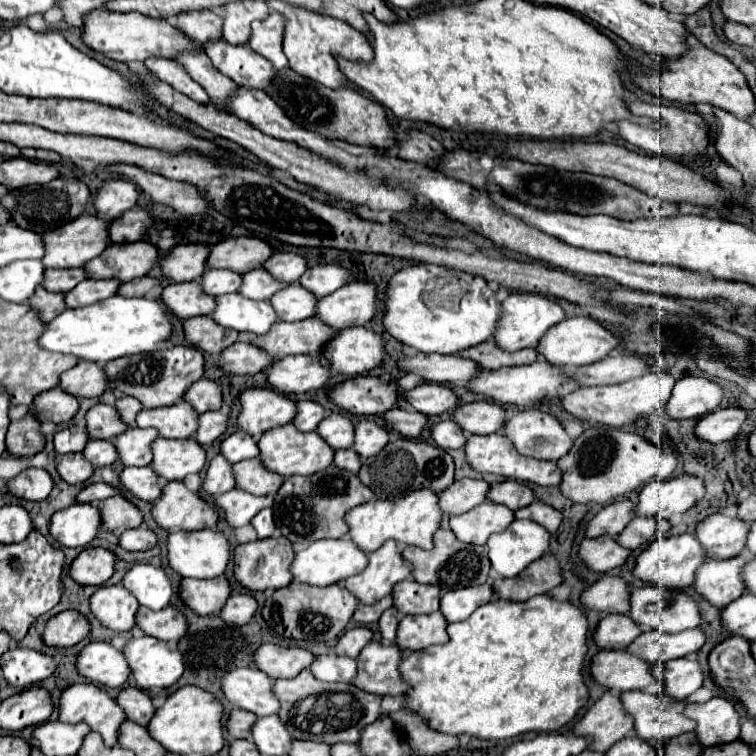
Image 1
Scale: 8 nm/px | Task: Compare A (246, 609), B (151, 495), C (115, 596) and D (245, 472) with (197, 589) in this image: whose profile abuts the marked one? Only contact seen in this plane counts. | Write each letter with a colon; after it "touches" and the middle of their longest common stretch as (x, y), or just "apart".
A: touches (225, 603)
B: apart
C: apart
D: apart

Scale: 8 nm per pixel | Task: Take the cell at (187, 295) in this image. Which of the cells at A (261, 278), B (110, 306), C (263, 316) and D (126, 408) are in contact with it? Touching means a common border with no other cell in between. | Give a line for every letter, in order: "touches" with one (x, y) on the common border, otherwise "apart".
A: apart
B: touches (164, 305)
C: touches (215, 306)
D: apart

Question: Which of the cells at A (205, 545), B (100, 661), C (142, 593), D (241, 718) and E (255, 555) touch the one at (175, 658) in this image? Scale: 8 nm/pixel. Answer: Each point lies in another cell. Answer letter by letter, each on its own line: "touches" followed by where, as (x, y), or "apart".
A: apart
B: touches (127, 661)
C: apart
D: apart
E: apart

